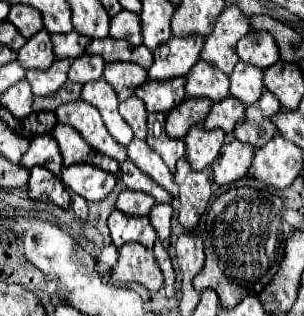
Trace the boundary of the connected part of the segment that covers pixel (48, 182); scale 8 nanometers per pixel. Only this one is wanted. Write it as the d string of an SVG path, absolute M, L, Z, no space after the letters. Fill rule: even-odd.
M32 167L30 169L30 183L28 183L28 195L32 201L48 201L62 209L70 207L70 193L62 185L62 181L52 175L44 167Z

